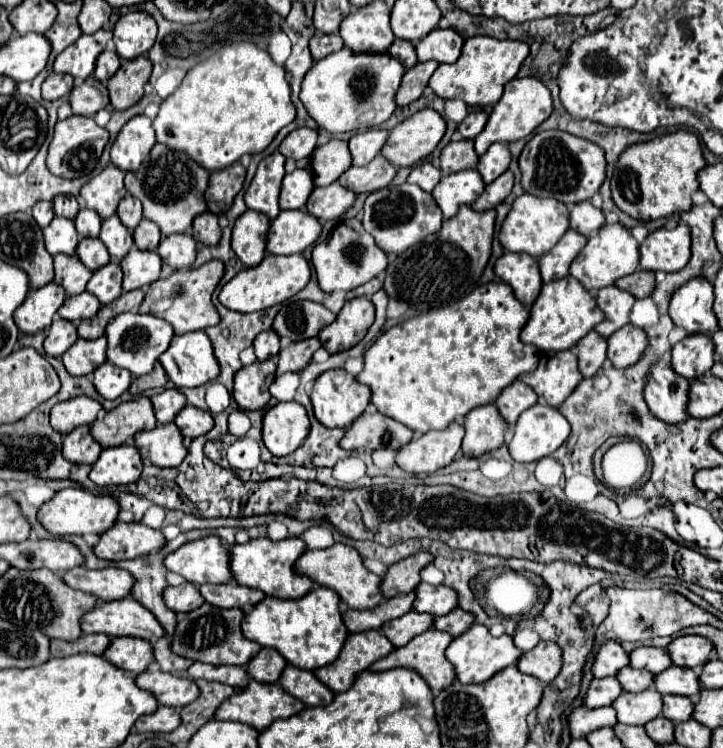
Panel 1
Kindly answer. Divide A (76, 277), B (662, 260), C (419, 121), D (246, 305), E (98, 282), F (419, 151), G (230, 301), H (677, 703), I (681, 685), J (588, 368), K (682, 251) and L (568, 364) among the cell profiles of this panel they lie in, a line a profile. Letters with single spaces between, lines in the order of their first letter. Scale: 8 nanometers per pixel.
A
B K
C F
D G
E
H
I
J
L

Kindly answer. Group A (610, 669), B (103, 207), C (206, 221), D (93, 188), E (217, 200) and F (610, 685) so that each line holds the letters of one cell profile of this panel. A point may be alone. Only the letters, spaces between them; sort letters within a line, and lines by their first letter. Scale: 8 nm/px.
A
B D
C
E
F

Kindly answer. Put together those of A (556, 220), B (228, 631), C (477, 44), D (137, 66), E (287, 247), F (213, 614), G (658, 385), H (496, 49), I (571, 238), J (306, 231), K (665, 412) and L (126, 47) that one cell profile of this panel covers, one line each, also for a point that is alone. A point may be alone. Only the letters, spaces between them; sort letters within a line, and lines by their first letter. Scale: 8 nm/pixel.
A
B F
C H
D
E J
G K
I
L

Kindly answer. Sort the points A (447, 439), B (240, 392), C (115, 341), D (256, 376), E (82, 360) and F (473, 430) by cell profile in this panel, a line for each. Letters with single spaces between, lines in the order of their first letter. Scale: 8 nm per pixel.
A
B D
C
E
F

